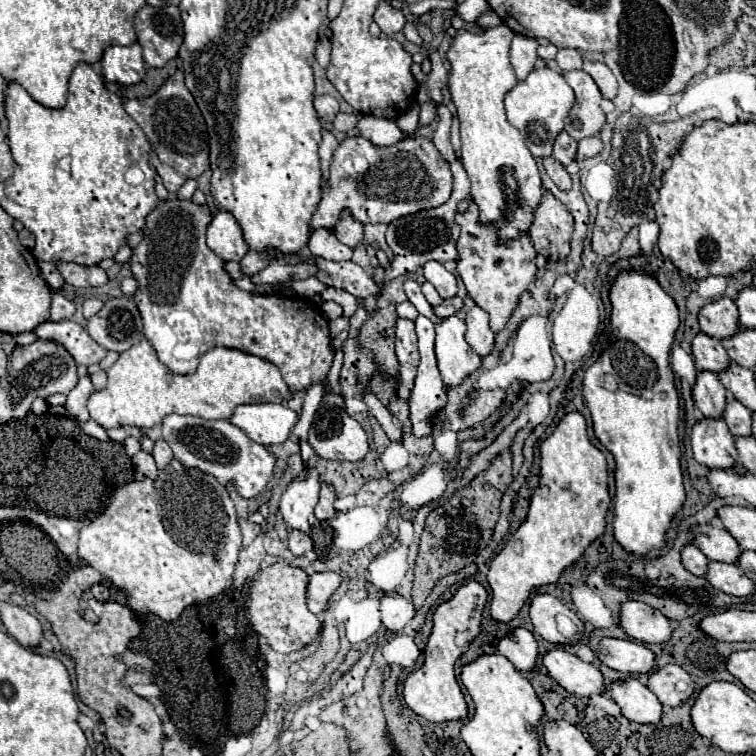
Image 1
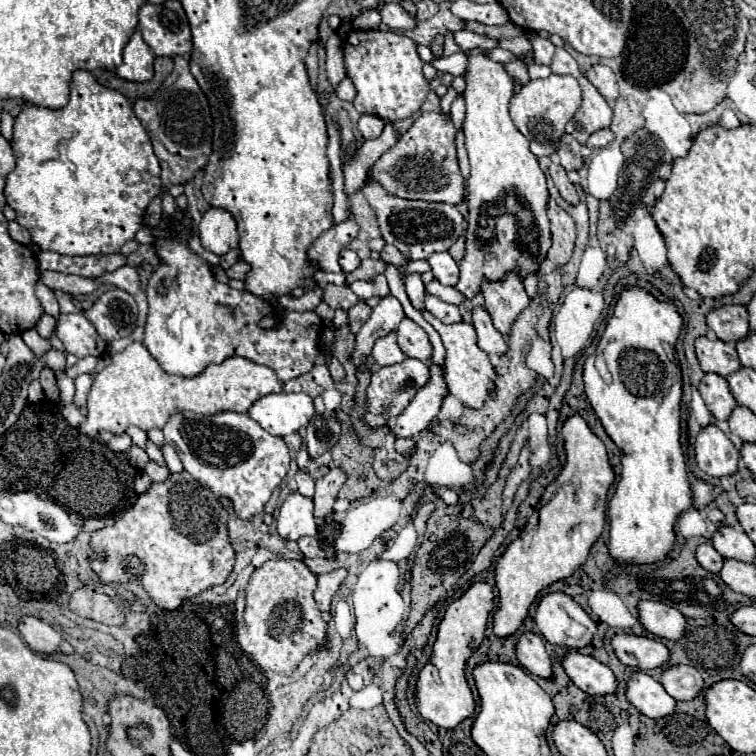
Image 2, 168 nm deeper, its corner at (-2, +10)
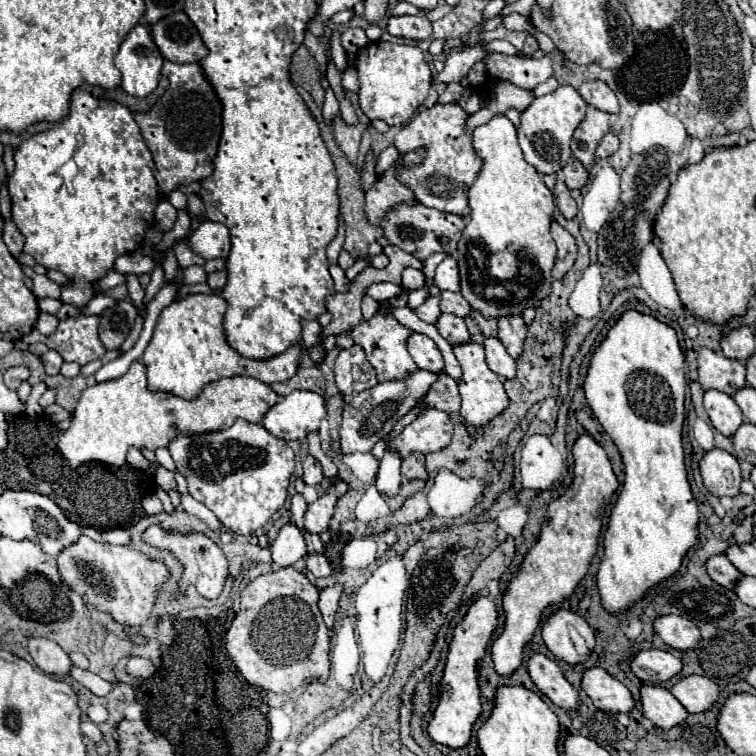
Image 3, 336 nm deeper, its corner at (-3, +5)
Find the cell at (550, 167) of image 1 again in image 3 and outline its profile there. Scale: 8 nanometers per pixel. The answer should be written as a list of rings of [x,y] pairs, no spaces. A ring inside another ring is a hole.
[[[557,179],[553,193],[555,193],[555,197],[557,197],[557,207],[559,207],[559,211],[563,213],[563,217],[565,217],[565,219],[573,219],[573,217],[577,215],[577,203],[575,203],[575,199],[569,195],[567,185],[565,185],[561,179]]]

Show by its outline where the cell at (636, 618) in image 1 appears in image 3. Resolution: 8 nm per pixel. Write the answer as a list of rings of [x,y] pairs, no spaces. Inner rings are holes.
[[[663,615],[655,619],[655,633],[673,649],[691,651],[699,645],[701,633],[695,623],[679,615]]]

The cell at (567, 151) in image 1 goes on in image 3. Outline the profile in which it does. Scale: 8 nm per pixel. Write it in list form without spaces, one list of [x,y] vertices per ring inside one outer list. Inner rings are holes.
[[[571,159],[565,169],[563,169],[563,177],[565,177],[565,185],[569,189],[583,189],[589,181],[589,173],[587,169],[577,161],[577,159]]]

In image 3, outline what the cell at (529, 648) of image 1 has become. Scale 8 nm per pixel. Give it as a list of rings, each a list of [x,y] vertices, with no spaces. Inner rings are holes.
[[[535,653],[529,659],[529,675],[537,685],[537,689],[553,701],[553,705],[561,709],[571,709],[571,711],[579,709],[581,705],[579,691],[563,677],[555,661],[551,661],[541,653]]]

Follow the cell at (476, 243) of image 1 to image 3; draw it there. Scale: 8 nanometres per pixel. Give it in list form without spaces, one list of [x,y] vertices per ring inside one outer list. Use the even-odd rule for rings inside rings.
[[[519,315],[499,319],[499,341],[505,345],[507,353],[513,359],[521,357],[525,337],[527,337],[527,327]]]

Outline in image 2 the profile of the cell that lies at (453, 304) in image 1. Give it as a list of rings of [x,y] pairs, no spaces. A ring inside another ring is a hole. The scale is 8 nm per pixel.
[[[472,48],[466,56],[464,144],[470,158],[470,224],[466,232],[466,256],[460,262],[460,280],[454,288],[470,300],[480,290],[484,278],[500,280],[504,272],[516,266],[522,268],[522,278],[526,278],[526,274],[536,270],[546,258],[552,242],[546,216],[546,176],[540,170],[538,158],[532,156],[526,136],[508,114],[514,78],[506,72],[506,66],[494,62],[484,48]]]

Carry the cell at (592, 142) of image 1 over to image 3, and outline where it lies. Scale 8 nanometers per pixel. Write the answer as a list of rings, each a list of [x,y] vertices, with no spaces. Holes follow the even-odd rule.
[[[607,133],[607,135],[601,139],[599,147],[597,147],[597,157],[605,159],[605,157],[613,155],[617,149],[619,149],[619,139],[617,139],[617,135],[613,135],[613,133]]]

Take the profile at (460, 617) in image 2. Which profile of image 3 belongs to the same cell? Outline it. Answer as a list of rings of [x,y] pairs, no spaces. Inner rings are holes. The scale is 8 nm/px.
[[[479,597],[463,617],[463,621],[455,627],[453,641],[447,651],[447,665],[441,679],[441,697],[439,705],[433,713],[433,721],[427,731],[435,743],[441,743],[451,749],[461,749],[469,743],[473,725],[481,715],[481,689],[479,689],[479,671],[477,665],[483,659],[487,645],[491,641],[493,631],[497,629],[497,609],[491,599]]]

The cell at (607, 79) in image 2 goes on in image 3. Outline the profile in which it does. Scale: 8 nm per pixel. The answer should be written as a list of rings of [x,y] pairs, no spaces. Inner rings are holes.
[[[589,81],[589,83],[583,83],[577,91],[585,99],[587,105],[593,105],[595,109],[601,109],[605,113],[619,113],[617,97],[609,89],[607,83],[603,83],[603,81]]]

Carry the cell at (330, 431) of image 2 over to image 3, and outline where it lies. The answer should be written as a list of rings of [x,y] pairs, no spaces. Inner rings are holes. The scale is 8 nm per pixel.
[[[307,455],[307,459],[303,461],[303,481],[305,485],[317,485],[323,481],[321,465],[311,455]]]

